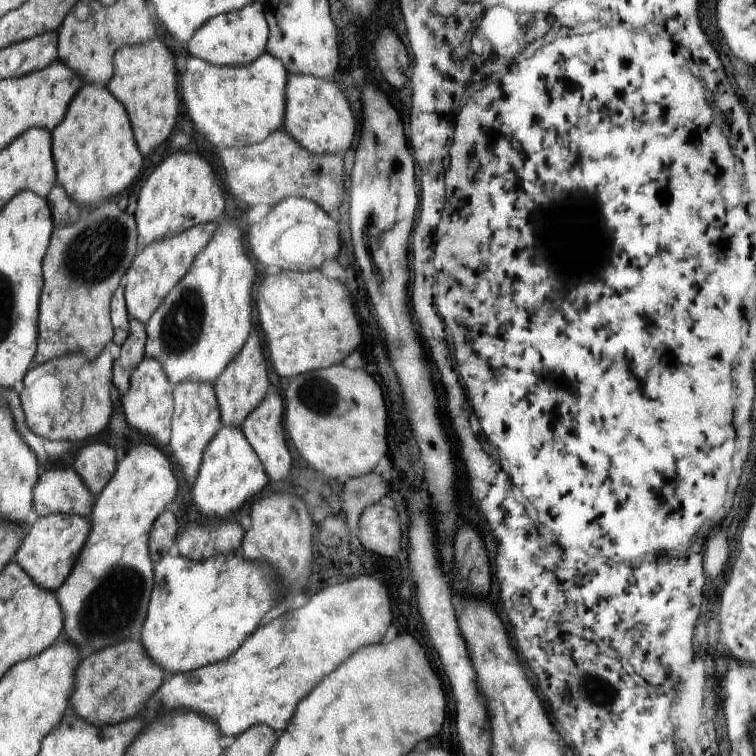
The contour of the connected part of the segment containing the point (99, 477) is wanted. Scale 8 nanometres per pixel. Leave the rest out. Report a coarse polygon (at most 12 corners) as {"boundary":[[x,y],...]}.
{"boundary":[[96,442],[73,468],[96,498],[112,479],[116,452]]}

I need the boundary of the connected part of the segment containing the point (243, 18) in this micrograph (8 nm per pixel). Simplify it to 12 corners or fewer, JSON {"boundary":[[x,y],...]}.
{"boundary":[[257,1],[208,20],[188,52],[220,67],[248,66],[266,51]]}

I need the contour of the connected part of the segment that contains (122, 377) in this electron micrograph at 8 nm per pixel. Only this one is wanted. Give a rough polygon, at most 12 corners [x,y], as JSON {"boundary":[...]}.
{"boundary":[[129,319],[129,336],[112,368],[122,396],[132,370],[145,356],[145,325]]}

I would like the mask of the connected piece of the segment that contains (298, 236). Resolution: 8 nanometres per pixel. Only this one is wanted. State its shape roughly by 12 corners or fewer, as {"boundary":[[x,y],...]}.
{"boundary":[[288,197],[252,224],[252,256],[274,271],[340,253],[338,223]]}

